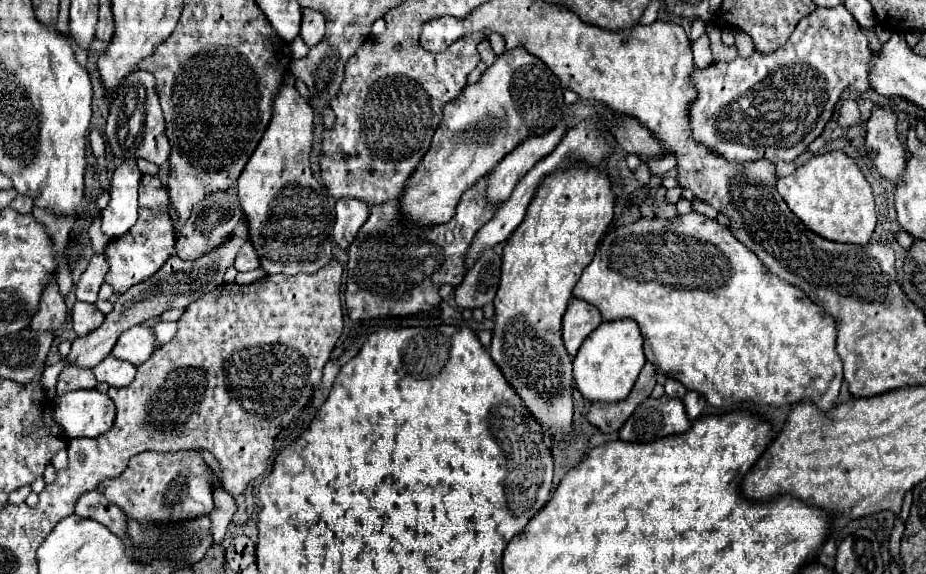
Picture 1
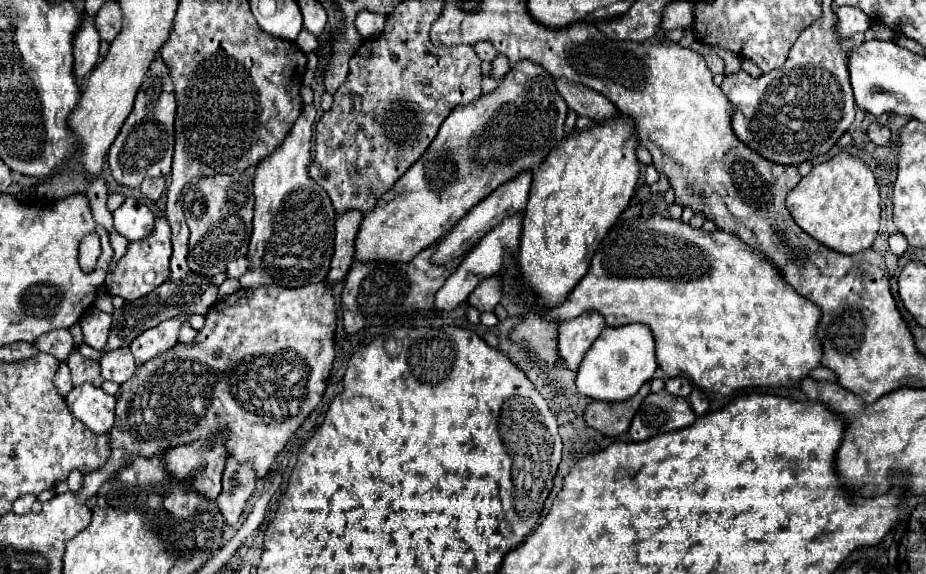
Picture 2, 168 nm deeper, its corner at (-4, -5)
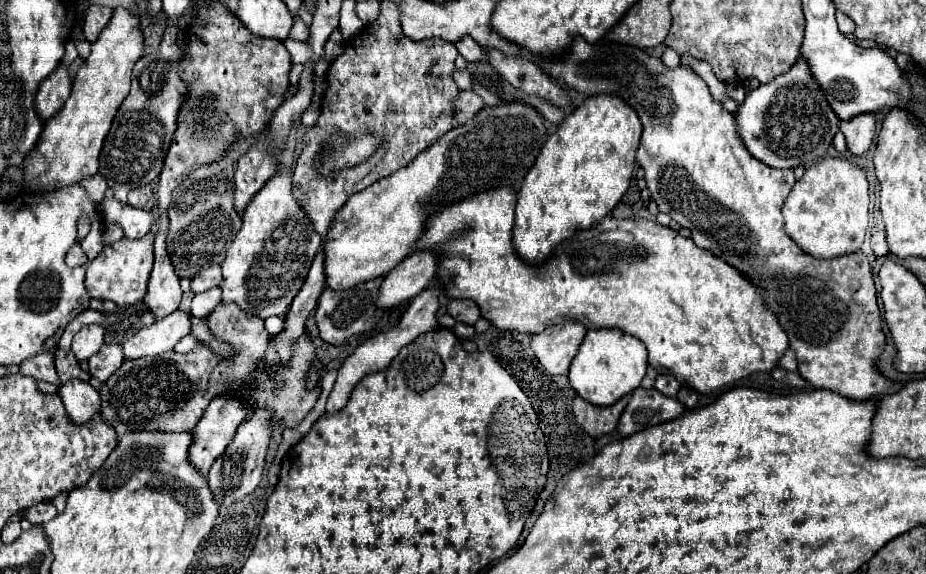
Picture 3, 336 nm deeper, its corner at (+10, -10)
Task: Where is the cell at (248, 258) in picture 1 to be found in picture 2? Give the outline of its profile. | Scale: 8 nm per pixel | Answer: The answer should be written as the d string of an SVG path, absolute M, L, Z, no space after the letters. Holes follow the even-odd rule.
M240 256L240 258L236 258L236 260L232 260L232 262L228 264L226 274L228 274L230 278L240 278L246 270L248 270L248 258L246 258L246 256Z

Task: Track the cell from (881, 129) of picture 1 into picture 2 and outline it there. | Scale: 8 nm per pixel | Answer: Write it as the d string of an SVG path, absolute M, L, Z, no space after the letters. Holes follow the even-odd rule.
M872 122L870 126L868 126L868 138L874 142L874 144L878 144L878 146L888 146L890 144L890 128L888 126L882 126L882 124L878 124L878 122Z

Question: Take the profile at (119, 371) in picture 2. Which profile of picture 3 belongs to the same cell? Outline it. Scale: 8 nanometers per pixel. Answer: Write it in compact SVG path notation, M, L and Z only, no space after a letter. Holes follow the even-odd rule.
M116 343L102 345L102 349L90 357L90 375L94 375L98 381L106 381L124 361L122 347Z

